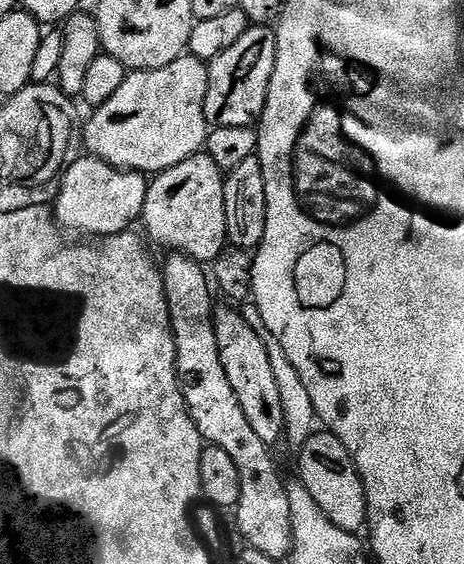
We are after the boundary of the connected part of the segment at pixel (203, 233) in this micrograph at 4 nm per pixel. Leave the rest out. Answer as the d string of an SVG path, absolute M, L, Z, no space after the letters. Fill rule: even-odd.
M204 153L187 157L187 161L152 176L139 220L140 226L145 226L148 242L154 248L166 247L166 252L186 255L202 265L214 263L227 247L224 188L225 175Z

